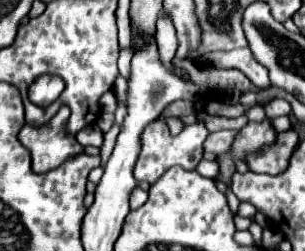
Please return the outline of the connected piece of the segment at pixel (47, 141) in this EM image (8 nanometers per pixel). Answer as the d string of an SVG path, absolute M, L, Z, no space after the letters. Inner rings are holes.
M61 107L57 115L41 129L25 125L19 133L19 141L31 151L31 167L35 173L47 173L63 165L63 161L79 155L83 147L73 135L63 131L69 119L69 109Z

